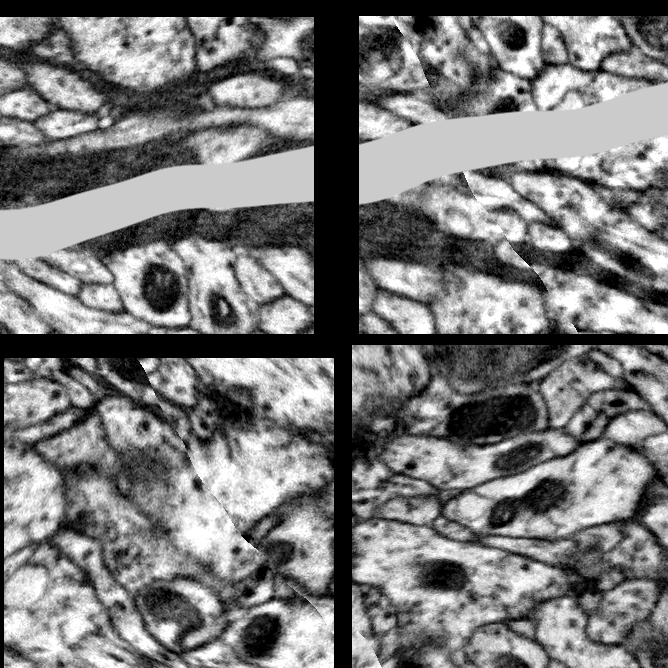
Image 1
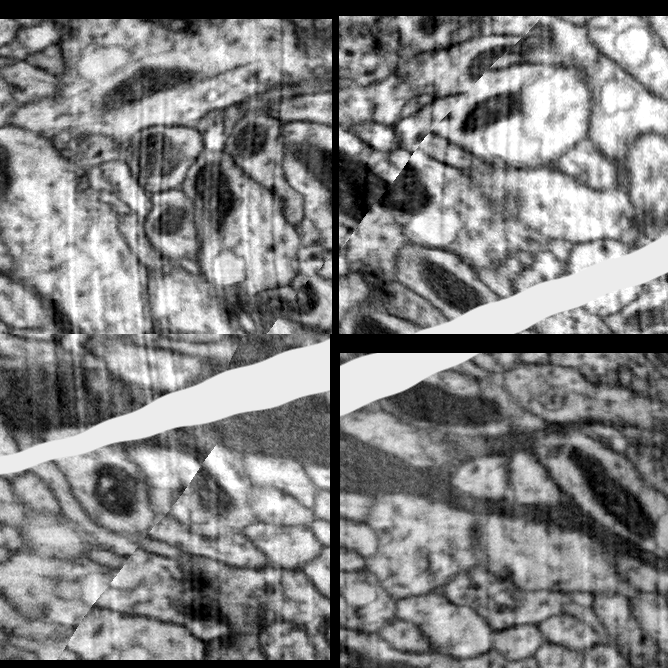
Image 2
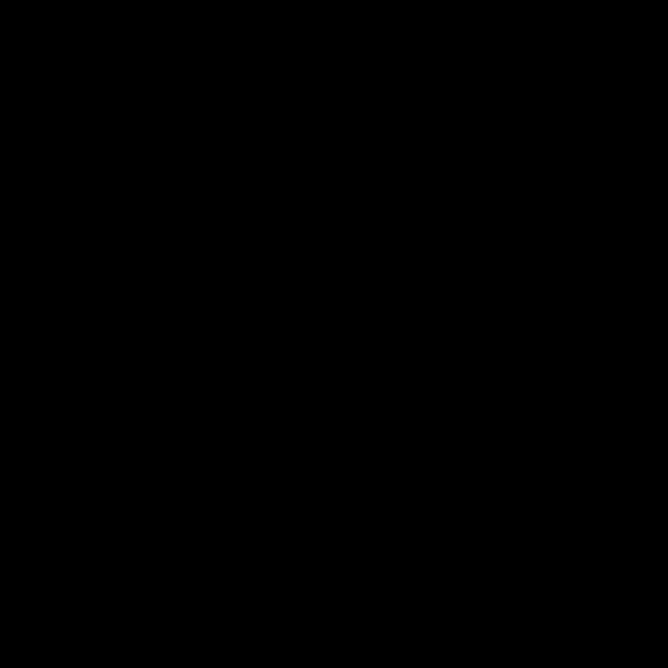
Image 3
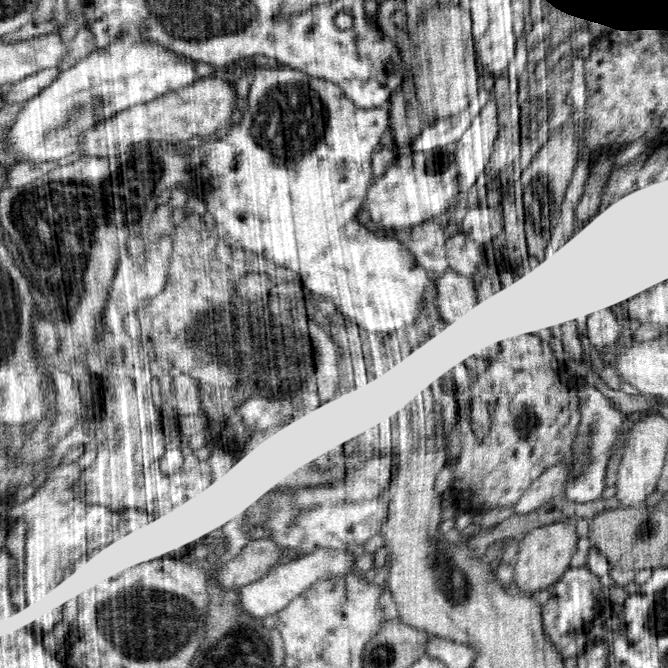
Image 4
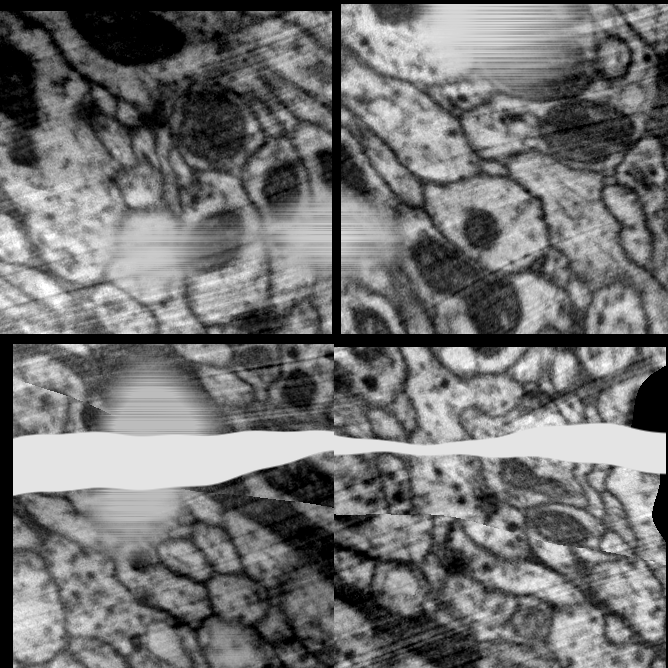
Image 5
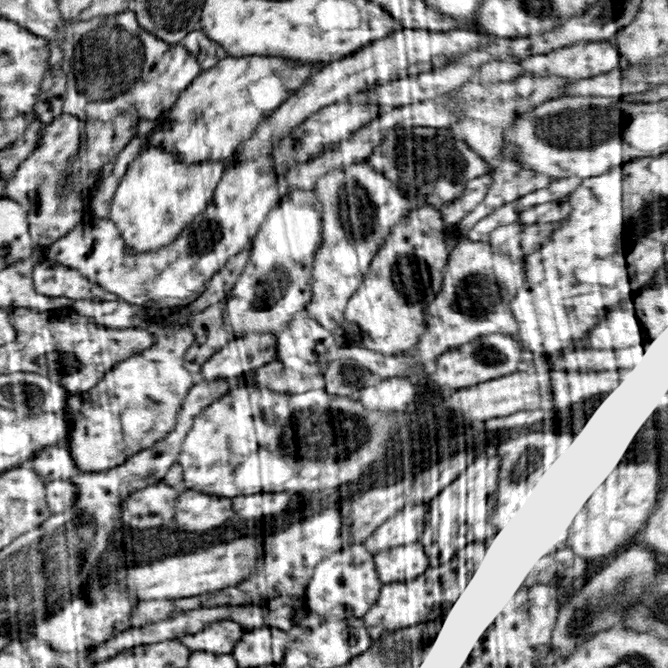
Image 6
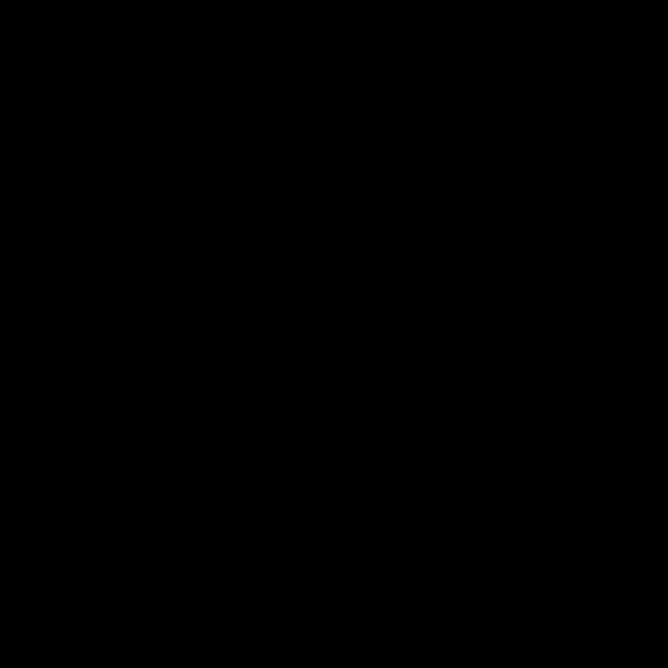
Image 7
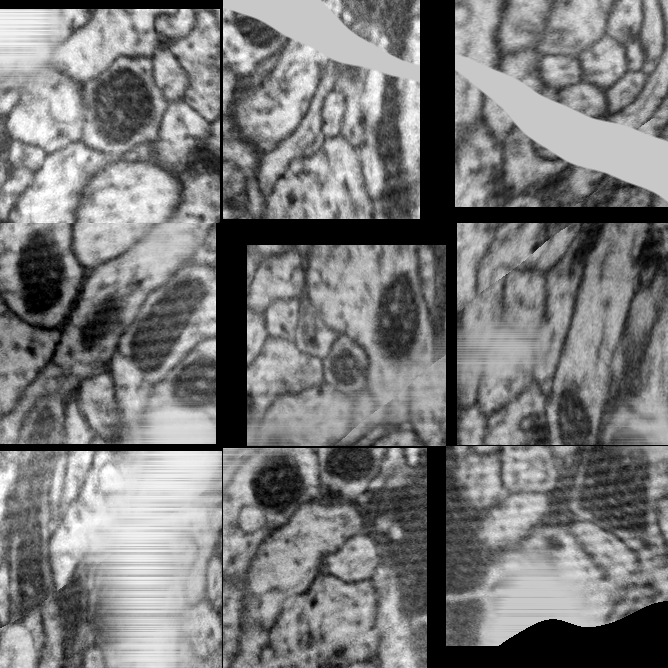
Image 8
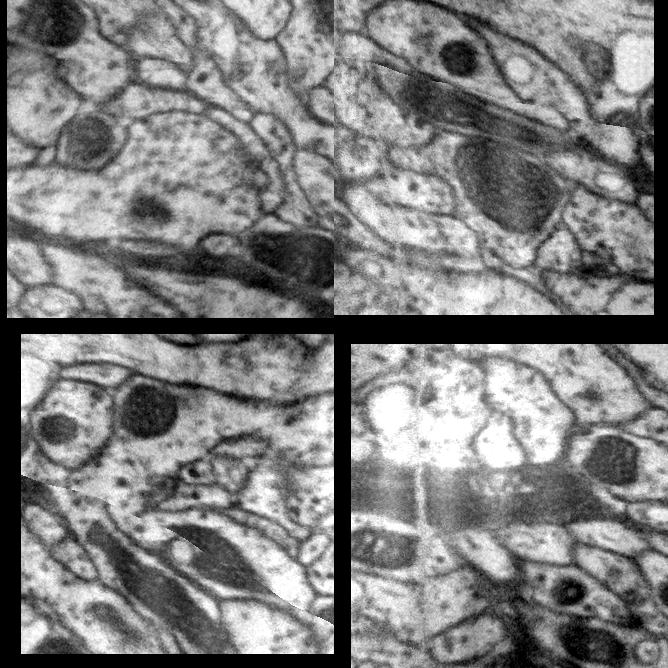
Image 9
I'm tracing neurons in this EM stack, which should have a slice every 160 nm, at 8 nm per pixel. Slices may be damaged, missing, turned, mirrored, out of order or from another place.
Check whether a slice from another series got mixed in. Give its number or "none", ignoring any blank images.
4

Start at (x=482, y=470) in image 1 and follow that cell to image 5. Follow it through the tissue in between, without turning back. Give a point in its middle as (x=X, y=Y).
(x=579, y=225)

